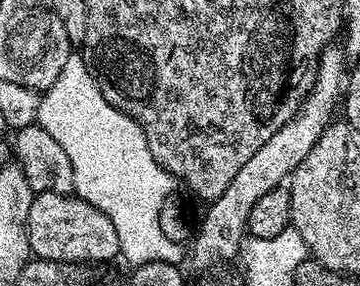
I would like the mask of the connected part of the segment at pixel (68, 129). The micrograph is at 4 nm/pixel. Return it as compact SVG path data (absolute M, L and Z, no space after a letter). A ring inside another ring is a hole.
M72 52L68 60L64 60L64 68L60 68L56 84L49 86L39 97L37 125L43 126L55 138L56 144L60 144L64 152L68 152L68 160L72 160L74 194L108 216L112 228L116 228L121 257L126 257L131 267L167 261L168 243L164 232L160 232L160 208L173 195L170 193L176 187L175 179L171 178L163 166L156 164L148 148L148 140L140 127L128 115L104 100L81 53Z

